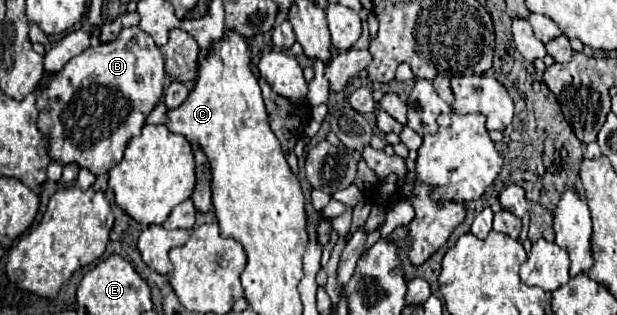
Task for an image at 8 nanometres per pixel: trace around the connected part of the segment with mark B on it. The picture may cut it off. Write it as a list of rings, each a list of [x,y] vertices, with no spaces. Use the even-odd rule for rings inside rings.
[[[139,26],[125,28],[117,40],[101,44],[99,48],[87,48],[71,58],[63,70],[53,74],[37,98],[37,126],[39,132],[49,138],[49,158],[63,166],[79,164],[95,176],[107,174],[121,162],[129,138],[141,134],[147,116],[161,100],[163,86],[163,54],[153,38]],[[93,88],[99,90],[93,92],[95,100],[109,98],[109,102],[87,102],[83,94]]]

